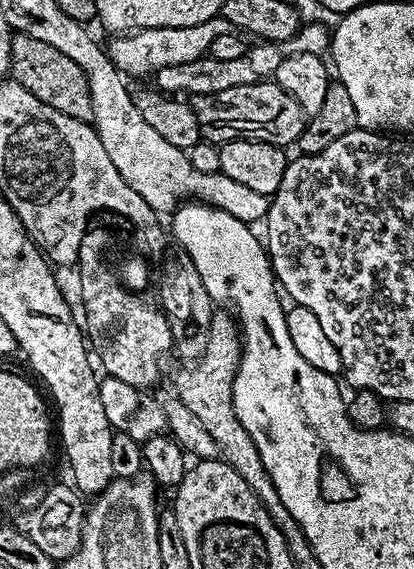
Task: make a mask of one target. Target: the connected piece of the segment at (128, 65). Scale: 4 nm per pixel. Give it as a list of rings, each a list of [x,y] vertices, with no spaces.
[[[213,16],[209,22],[204,22],[204,20],[197,21],[196,25],[190,28],[146,28],[145,30],[133,30],[113,37],[111,39],[113,42],[106,46],[106,53],[111,58],[116,69],[124,76],[148,73],[148,75],[151,75],[162,68],[170,68],[174,64],[186,64],[195,58],[205,57],[211,51],[212,41],[216,39],[217,34],[231,34],[233,30],[233,26],[219,16]]]

